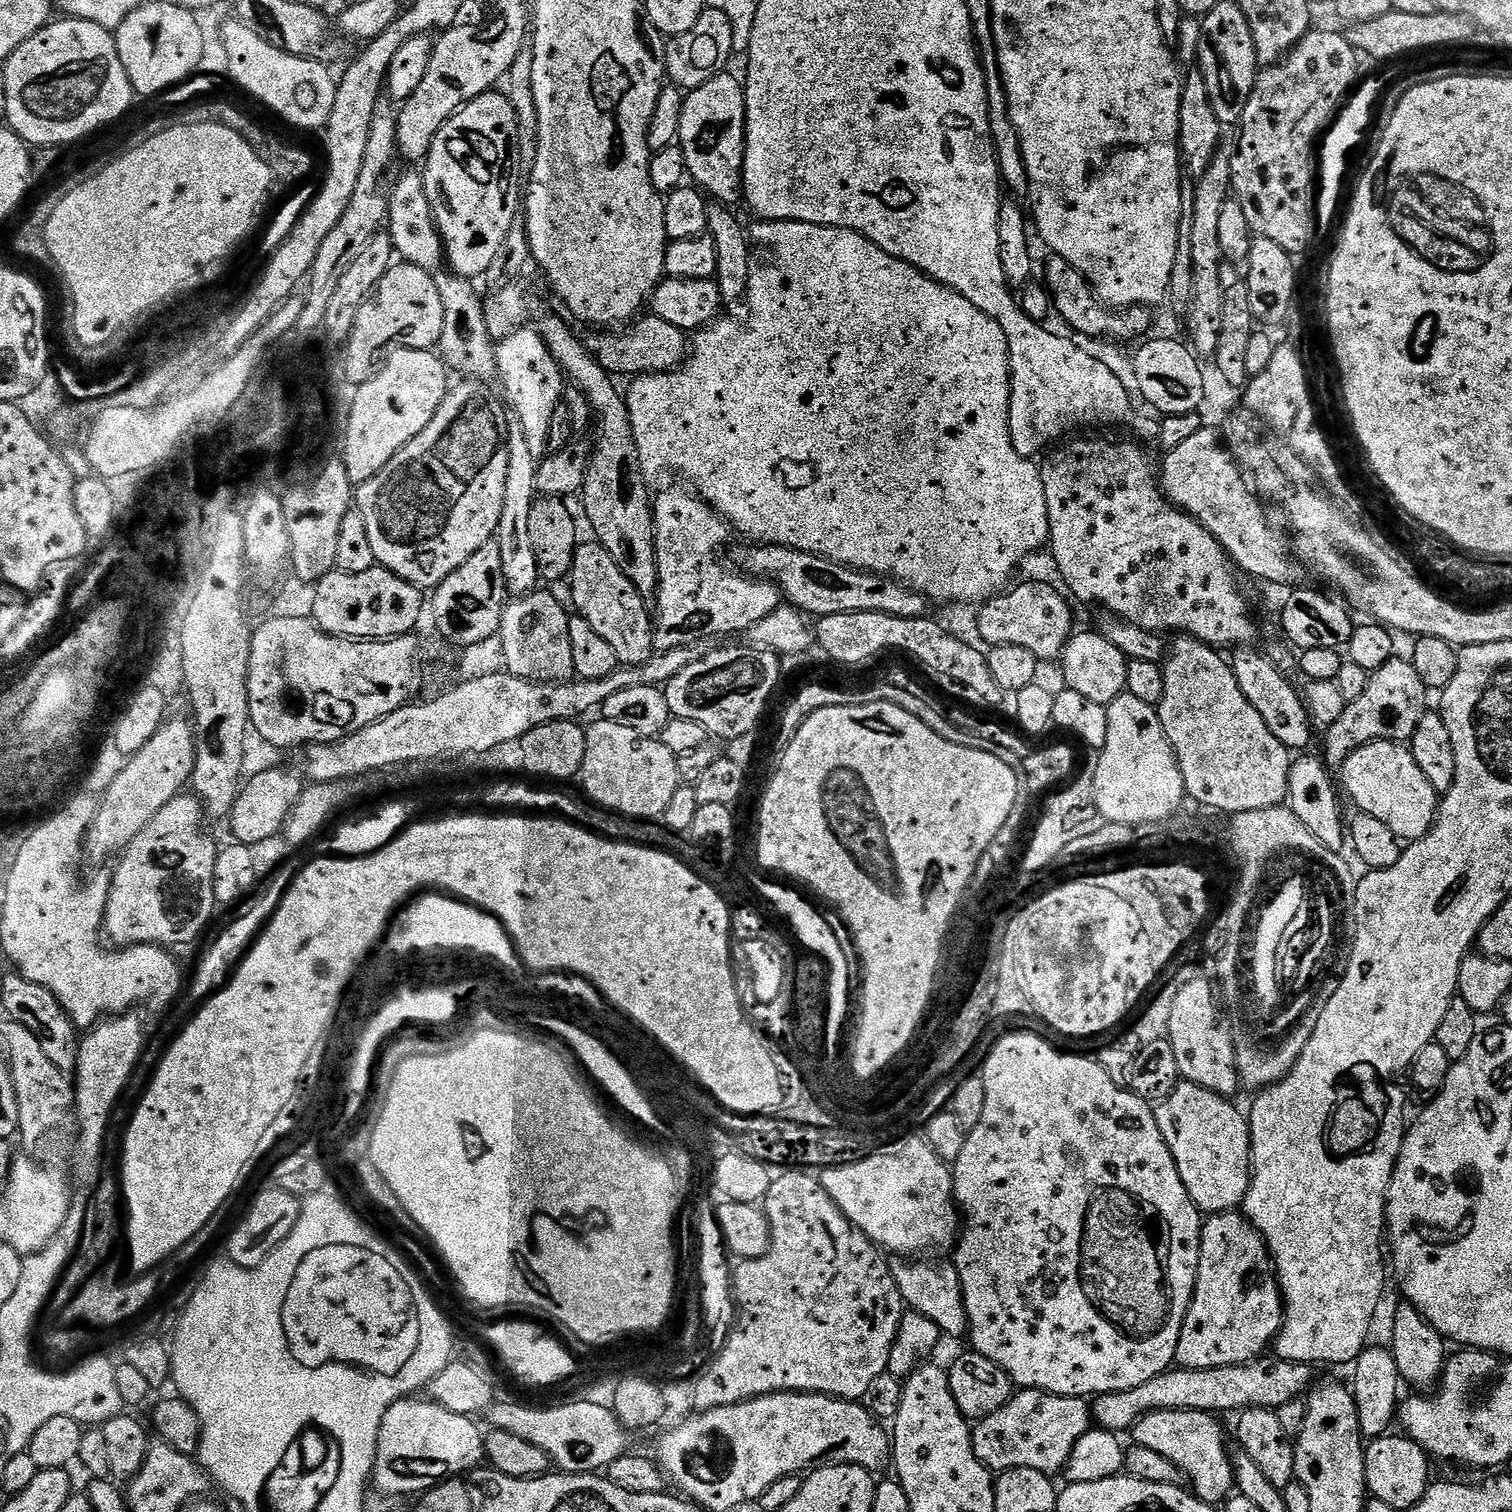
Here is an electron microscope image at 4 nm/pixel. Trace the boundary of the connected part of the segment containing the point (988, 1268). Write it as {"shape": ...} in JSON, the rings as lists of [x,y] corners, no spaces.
{"shape":[[[1013,1031],[1011,1034],[1002,1037],[992,1048],[991,1054],[984,1059],[982,1075],[984,1089],[986,1090],[986,1106],[982,1106],[982,1118],[978,1118],[978,1122],[965,1135],[962,1154],[958,1154],[952,1168],[952,1194],[957,1205],[962,1209],[962,1216],[966,1221],[954,1248],[954,1251],[956,1251],[956,1273],[954,1273],[954,1276],[960,1285],[960,1293],[964,1296],[964,1310],[968,1315],[967,1339],[972,1340],[971,1351],[980,1352],[986,1358],[990,1358],[990,1362],[994,1362],[994,1366],[1002,1366],[1002,1370],[1006,1370],[1006,1374],[1011,1378],[1013,1385],[1020,1390],[1037,1388],[1039,1392],[1052,1392],[1055,1396],[1079,1396],[1081,1398],[1095,1398],[1111,1392],[1134,1390],[1134,1386],[1142,1386],[1146,1382],[1150,1382],[1150,1378],[1169,1371],[1173,1367],[1178,1338],[1182,1334],[1184,1319],[1189,1306],[1192,1304],[1192,1295],[1196,1289],[1196,1275],[1198,1274],[1198,1262],[1200,1261],[1202,1213],[1190,1198],[1190,1194],[1178,1174],[1178,1166],[1162,1138],[1162,1130],[1158,1130],[1156,1113],[1150,1107],[1149,1101],[1138,1098],[1133,1092],[1129,1092],[1127,1087],[1120,1085],[1119,1088],[1112,1081],[1111,1074],[1096,1061],[1099,1059],[1088,1054],[1067,1056],[1066,1053],[1059,1052],[1054,1045],[1047,1044],[1042,1037],[1035,1036],[1032,1032],[1015,1032]]]}

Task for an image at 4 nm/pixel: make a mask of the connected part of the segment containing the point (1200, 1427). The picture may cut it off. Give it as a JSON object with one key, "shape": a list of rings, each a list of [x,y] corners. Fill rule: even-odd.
{"shape":[[[1149,1412],[1131,1429],[1130,1436],[1133,1436],[1131,1439],[1135,1443],[1162,1454],[1162,1458],[1168,1458],[1178,1471],[1184,1473],[1190,1484],[1192,1480],[1190,1488],[1198,1499],[1206,1501],[1207,1504],[1219,1505],[1229,1499],[1234,1481],[1230,1448],[1224,1445],[1224,1428],[1216,1420],[1219,1419],[1207,1412]]]}

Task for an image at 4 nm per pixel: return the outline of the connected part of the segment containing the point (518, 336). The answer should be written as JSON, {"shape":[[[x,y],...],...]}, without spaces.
{"shape":[[[517,330],[496,344],[496,370],[499,383],[504,383],[504,396],[511,415],[522,426],[530,454],[537,458],[548,452],[548,427],[558,407],[556,401],[556,360],[535,331]]]}

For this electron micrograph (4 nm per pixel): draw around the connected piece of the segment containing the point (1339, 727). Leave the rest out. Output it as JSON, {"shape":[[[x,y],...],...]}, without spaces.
{"shape":[[[1393,658],[1386,662],[1386,666],[1371,673],[1366,690],[1362,690],[1359,698],[1350,700],[1346,710],[1342,710],[1342,718],[1338,718],[1338,722],[1334,722],[1334,726],[1323,733],[1322,759],[1329,769],[1340,769],[1349,754],[1375,740],[1399,738],[1404,742],[1411,741],[1418,722],[1422,722],[1425,712],[1429,711],[1430,690],[1424,685],[1422,678],[1418,678],[1418,670],[1411,659],[1400,659]]]}

